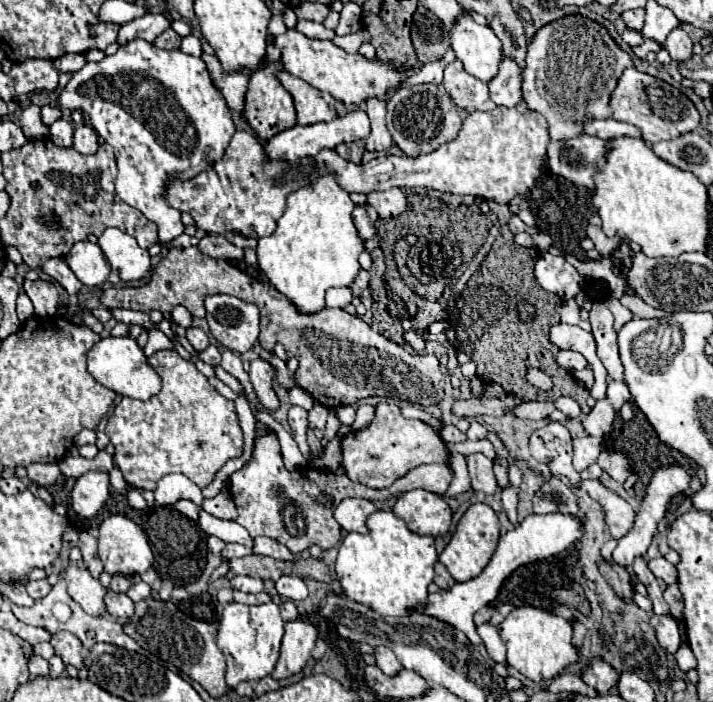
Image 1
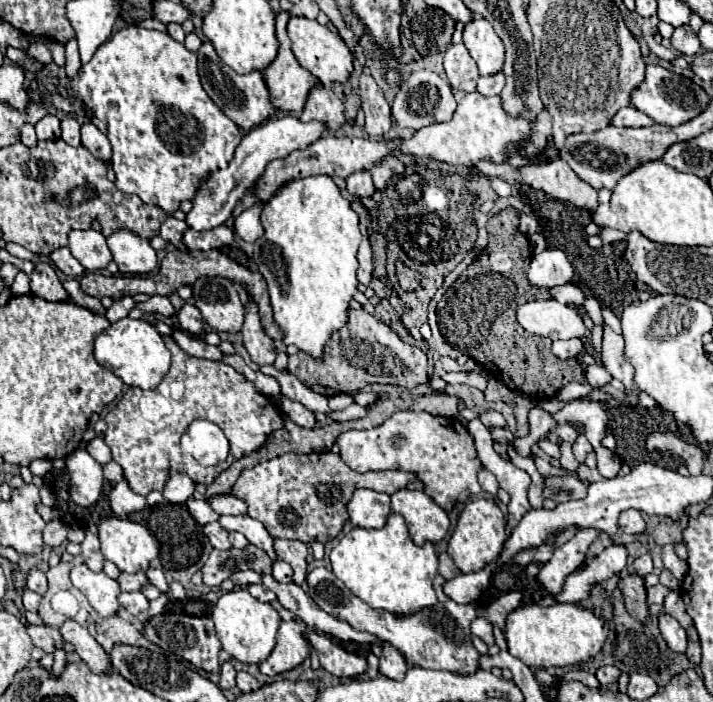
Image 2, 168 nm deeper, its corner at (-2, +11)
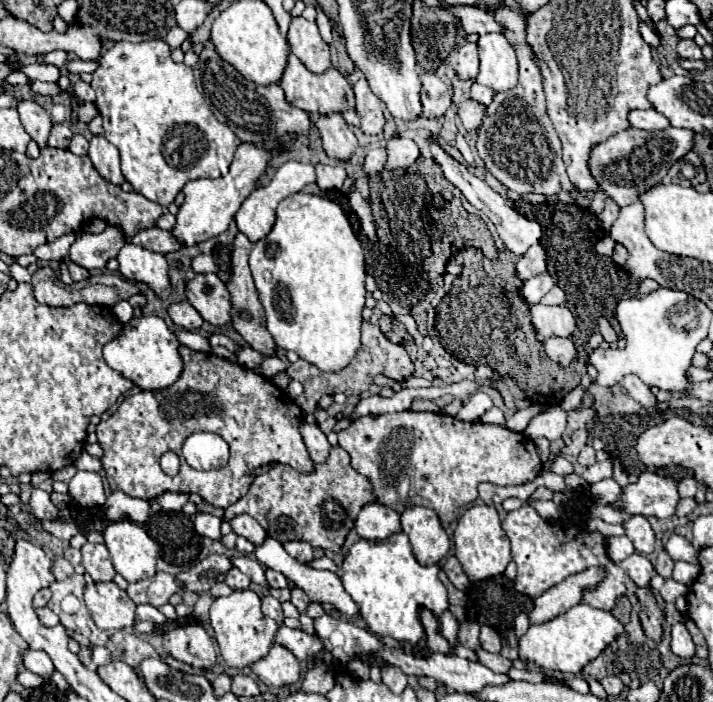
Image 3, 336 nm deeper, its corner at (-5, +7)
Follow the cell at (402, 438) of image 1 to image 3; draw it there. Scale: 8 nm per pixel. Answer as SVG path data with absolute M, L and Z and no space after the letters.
M434 412L368 414L340 430L338 444L350 454L352 468L370 480L376 502L398 514L412 506L432 508L444 528L476 500L480 482L518 486L532 482L542 472L542 460L528 436L504 426L462 422Z

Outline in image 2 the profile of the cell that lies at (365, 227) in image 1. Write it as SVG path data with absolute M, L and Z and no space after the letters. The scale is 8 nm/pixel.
M357 172L353 176L347 178L347 192L351 194L351 198L365 198L365 196L373 196L375 194L375 186L371 180L369 172Z

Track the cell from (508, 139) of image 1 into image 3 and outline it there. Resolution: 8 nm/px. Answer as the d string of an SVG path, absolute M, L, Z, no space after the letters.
M464 100L458 106L458 116L464 120L466 130L476 130L480 126L482 116L484 116L484 106L476 104L474 100Z

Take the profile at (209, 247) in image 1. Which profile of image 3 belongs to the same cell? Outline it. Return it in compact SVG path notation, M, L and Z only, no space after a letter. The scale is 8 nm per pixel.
M160 228L140 230L138 234L134 234L130 238L130 242L136 244L136 246L142 246L146 250L158 252L158 254L168 254L168 252L174 252L174 250L182 248L182 244L168 230L160 230Z

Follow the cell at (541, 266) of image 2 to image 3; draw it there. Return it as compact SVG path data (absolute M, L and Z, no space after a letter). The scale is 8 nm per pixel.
M550 272L526 280L524 290L522 290L522 296L524 296L526 304L530 304L530 306L532 306L532 304L538 304L540 298L542 298L554 284L556 284L556 280L554 280L554 276L552 276Z

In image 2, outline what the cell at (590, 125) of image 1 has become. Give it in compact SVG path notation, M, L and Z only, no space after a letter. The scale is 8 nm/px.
M627 106L627 108L621 108L613 118L611 118L611 124L613 126L633 126L633 128L641 128L641 126L651 126L653 120L639 112L637 108L633 106Z

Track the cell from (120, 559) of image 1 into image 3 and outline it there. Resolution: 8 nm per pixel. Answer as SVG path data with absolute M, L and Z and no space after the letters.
M112 522L104 530L104 540L110 550L114 570L128 582L138 582L156 574L160 546L136 522Z

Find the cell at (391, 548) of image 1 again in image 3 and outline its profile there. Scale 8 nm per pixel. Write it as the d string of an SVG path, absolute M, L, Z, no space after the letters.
M404 532L386 540L370 542L358 540L342 564L342 584L350 598L358 604L360 616L368 630L376 636L390 636L398 642L416 646L418 656L428 656L426 646L420 644L424 628L420 622L420 608L428 608L436 618L448 610L446 588L438 578L438 566L422 566L412 554L410 540Z

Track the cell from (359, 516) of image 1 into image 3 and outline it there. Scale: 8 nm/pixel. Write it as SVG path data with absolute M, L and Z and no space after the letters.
M376 502L364 506L356 518L356 532L364 540L384 540L400 530L400 514Z

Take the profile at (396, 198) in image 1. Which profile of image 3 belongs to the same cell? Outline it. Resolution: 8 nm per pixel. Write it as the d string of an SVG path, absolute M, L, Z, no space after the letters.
M392 138L386 142L388 148L388 162L386 168L400 168L410 166L420 156L420 150L412 138Z

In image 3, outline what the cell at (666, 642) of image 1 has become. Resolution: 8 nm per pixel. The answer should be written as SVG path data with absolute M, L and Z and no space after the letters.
M682 622L672 626L672 652L680 658L692 658L694 656L692 636Z

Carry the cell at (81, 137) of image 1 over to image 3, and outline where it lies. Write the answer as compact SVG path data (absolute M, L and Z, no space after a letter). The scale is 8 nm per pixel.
M94 136L90 140L88 156L102 178L106 178L108 182L112 182L116 186L124 184L124 176L120 172L120 156L116 152L116 146L108 144L108 140L104 140L104 136Z

